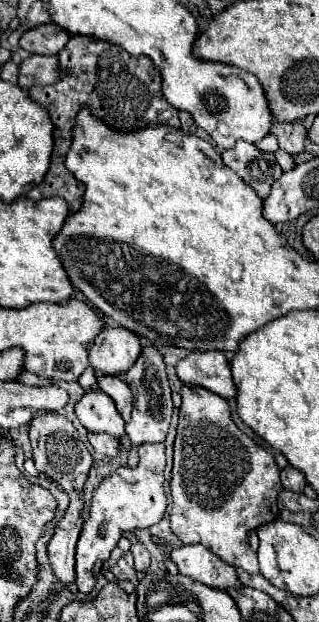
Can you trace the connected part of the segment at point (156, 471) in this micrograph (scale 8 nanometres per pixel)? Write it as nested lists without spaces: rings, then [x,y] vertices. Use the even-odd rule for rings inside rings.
[[[141,444],[139,448],[139,466],[135,470],[131,468],[119,468],[113,476],[105,478],[93,492],[93,502],[91,502],[91,514],[89,520],[83,524],[79,542],[77,542],[77,564],[75,564],[75,572],[77,572],[77,590],[81,594],[89,594],[96,584],[97,576],[101,572],[106,560],[109,560],[113,548],[117,546],[123,528],[125,530],[135,530],[135,528],[149,528],[153,524],[157,524],[165,512],[167,506],[167,498],[163,492],[163,468],[165,468],[165,444]]]

